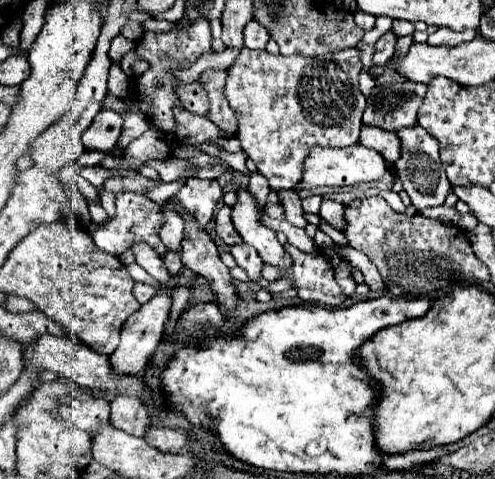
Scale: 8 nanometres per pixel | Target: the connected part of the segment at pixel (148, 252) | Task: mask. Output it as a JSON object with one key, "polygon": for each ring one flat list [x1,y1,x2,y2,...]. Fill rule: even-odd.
{"polygon":[[133,244,131,250,135,254,135,262,141,268,145,268,155,280,159,280,159,282,167,282,169,280,169,274,165,270,159,254,151,246,147,246,147,244]]}

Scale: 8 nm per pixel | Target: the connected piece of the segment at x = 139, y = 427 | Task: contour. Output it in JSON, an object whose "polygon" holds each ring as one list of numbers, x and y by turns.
{"polygon":[[117,396,111,400,111,424,131,436,145,438,151,426,149,414,143,404,133,396]]}

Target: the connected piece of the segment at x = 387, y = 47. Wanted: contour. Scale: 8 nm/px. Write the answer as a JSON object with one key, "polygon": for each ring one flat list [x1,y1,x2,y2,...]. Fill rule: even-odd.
{"polygon":[[391,30,381,36,381,38,377,41,377,46,375,46,373,66,381,66,381,64,385,64,385,62,393,56,396,40,397,38]]}

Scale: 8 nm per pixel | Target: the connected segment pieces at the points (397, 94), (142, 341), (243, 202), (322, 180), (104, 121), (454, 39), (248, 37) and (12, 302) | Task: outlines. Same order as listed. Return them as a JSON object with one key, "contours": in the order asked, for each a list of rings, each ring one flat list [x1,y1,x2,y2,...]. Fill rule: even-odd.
{"contours":[[[407,80,375,86,367,98,363,124,379,126,381,130,391,132,417,126,417,112,425,98,425,92,427,86]],[[163,286,163,288,159,288,157,294,147,304,143,304,135,314,131,314,131,318,127,318,127,322,123,324,119,348,109,356,113,368,119,374,139,374,149,364,149,358,153,356,153,352,157,350,157,344,161,342,163,328,165,328,165,322,167,322,169,312,171,312,173,290,175,288,177,286]],[[247,190,237,192,237,204,233,206,233,224,241,238,257,250,261,260,269,266,275,266,279,270,287,270,291,266,291,256,285,252,285,248,279,244,273,230,261,224,259,220,259,208,253,202,253,196]],[[347,146,347,148,313,148,309,158,305,160,303,178,297,188,311,190,315,186,355,186,371,180,379,180,385,172,389,172,391,164,383,162,381,154,365,146]],[[101,110,95,122,83,132,83,144,87,150,111,150,121,135,123,120,113,110]],[[439,28,437,32,429,34,429,40,427,44,431,46,457,46,461,42,469,42,477,36,475,30,461,30,461,32,455,32,455,30,447,30,447,28]],[[251,20,245,30,245,48,265,48,267,42,271,40,271,34,267,34,265,26,259,26,259,22]],[[7,296,5,308,7,308,9,312,15,312,15,314,23,314,23,312,33,312,33,310,37,310,37,306,35,306,31,300,23,300,23,298,19,298,19,296]]]}

